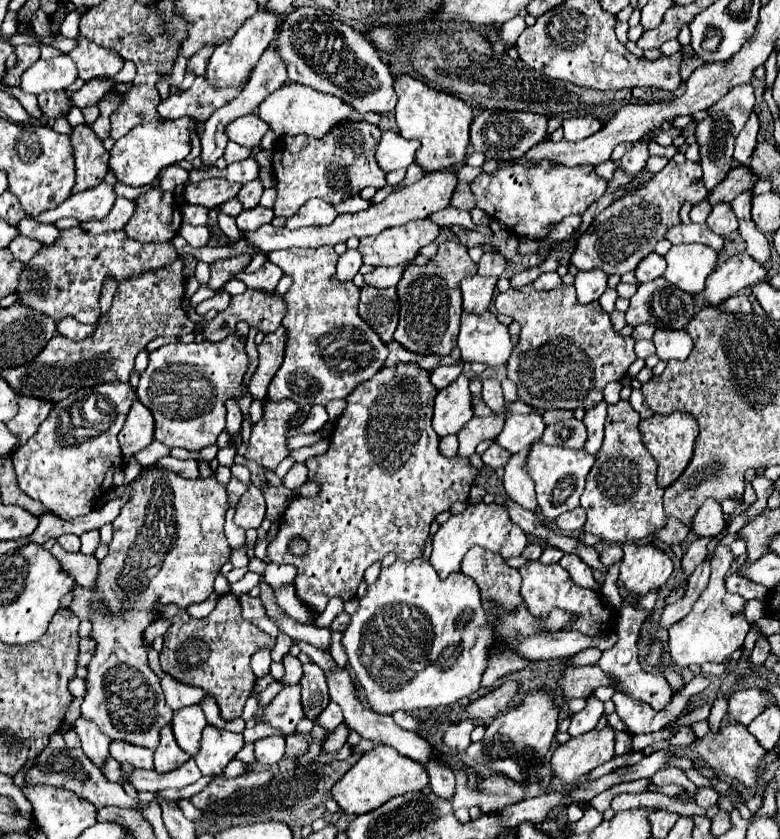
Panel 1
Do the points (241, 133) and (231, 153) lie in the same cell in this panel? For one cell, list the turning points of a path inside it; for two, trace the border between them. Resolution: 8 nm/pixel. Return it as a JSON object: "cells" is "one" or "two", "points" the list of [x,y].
{"cells":"two","points":[[229,141],[233,141],[238,145],[243,145],[244,147],[247,147],[248,149],[255,151]]}

